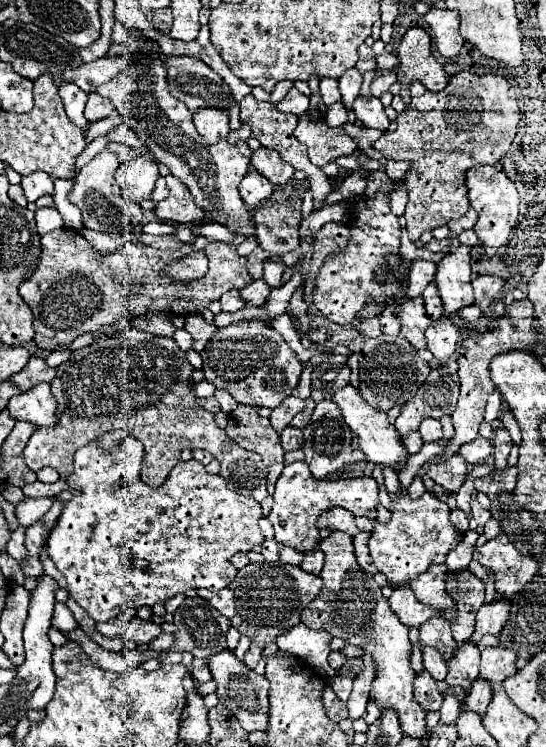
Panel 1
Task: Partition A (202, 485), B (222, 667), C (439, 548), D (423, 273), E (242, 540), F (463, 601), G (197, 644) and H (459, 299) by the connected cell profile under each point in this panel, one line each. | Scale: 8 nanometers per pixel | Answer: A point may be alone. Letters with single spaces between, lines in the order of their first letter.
A E
B
C
D
F
G
H

